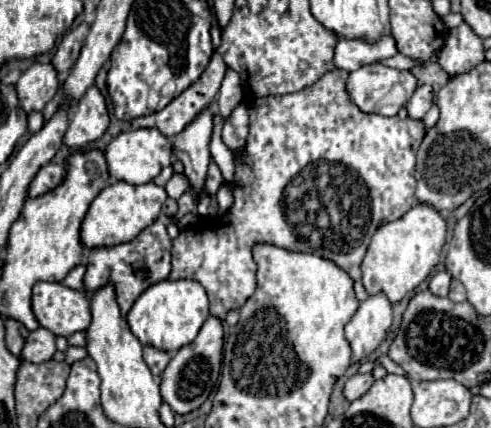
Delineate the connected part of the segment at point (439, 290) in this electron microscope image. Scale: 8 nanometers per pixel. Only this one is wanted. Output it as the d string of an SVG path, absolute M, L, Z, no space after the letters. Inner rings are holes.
M437 272L431 280L429 280L429 290L437 296L447 296L449 292L449 282L451 282L451 274L449 272Z

